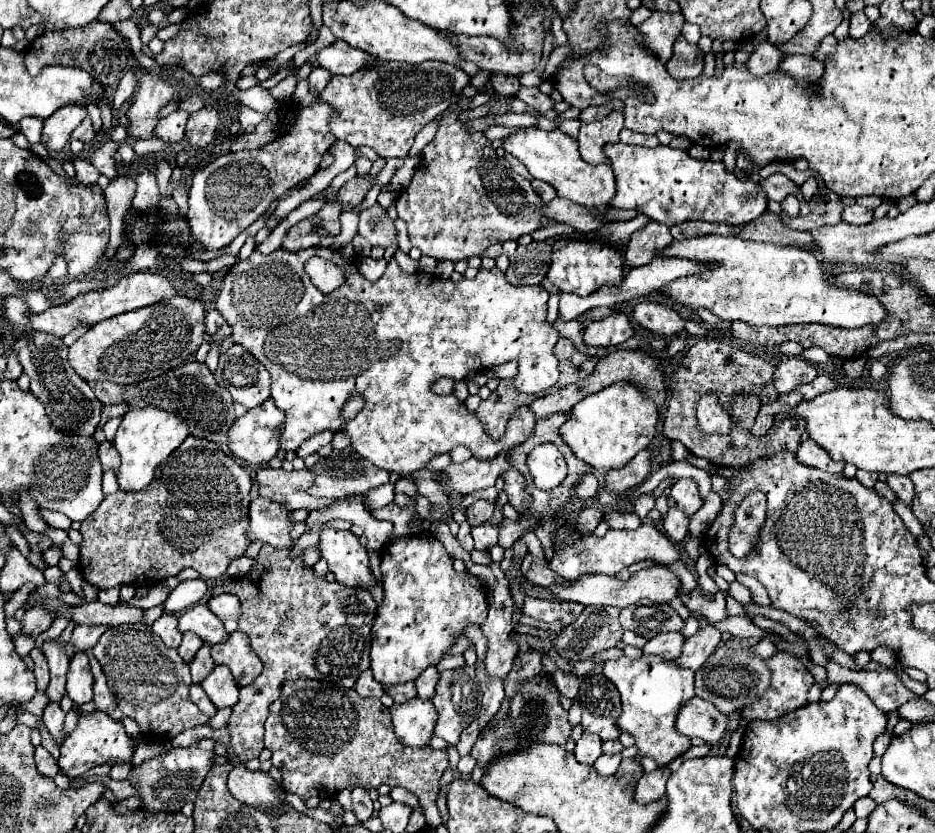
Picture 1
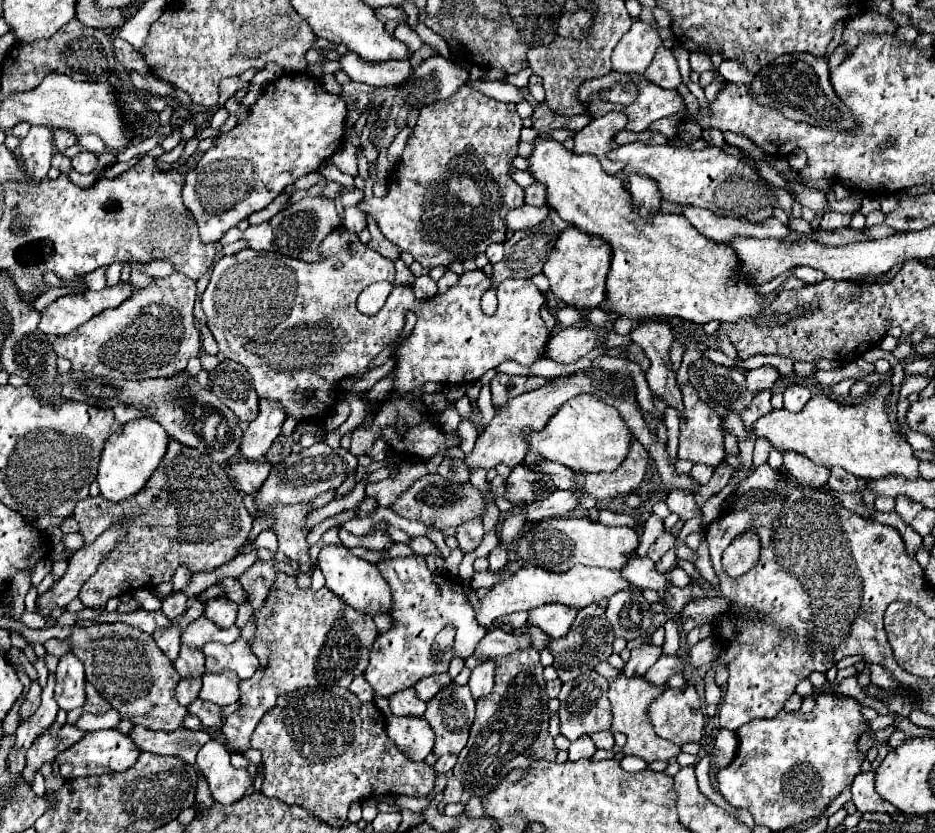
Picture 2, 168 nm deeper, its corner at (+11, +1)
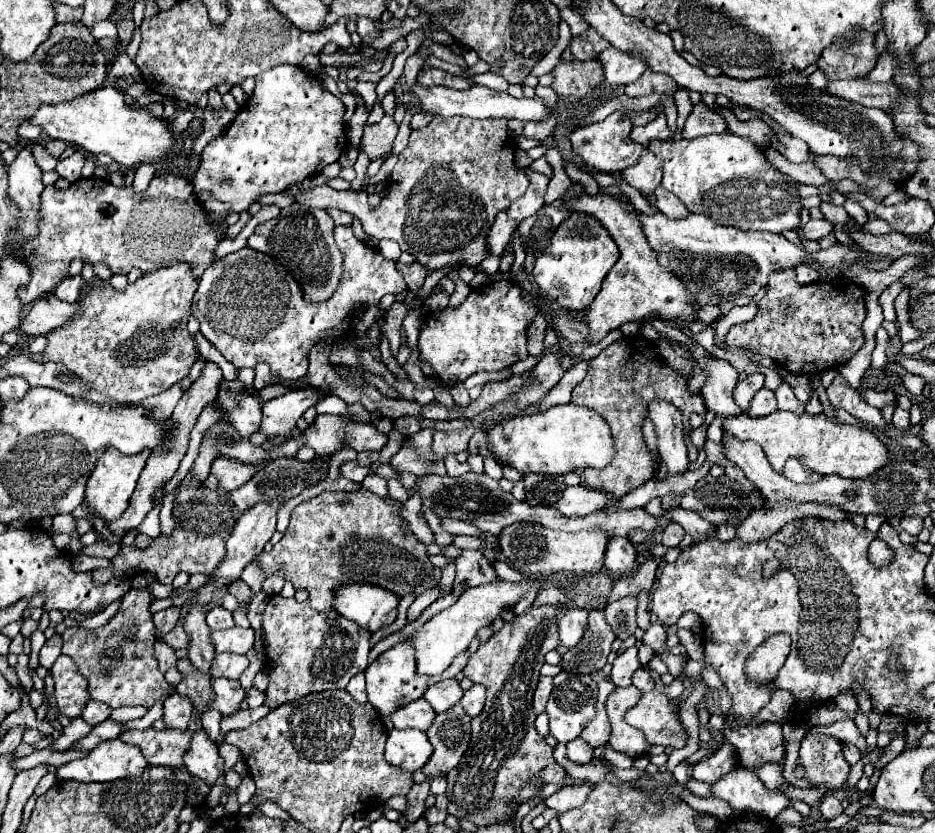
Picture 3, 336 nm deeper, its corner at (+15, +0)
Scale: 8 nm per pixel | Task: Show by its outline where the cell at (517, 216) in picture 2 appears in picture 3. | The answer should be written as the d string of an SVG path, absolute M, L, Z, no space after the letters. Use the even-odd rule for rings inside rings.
M506 211L498 213L496 221L490 227L490 235L488 235L488 249L492 255L500 255L504 251L504 247L508 245L508 241L512 239L516 231L516 221L508 217Z

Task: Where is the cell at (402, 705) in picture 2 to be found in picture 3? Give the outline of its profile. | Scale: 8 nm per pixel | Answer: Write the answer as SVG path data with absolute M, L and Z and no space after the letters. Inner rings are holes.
M426 699L420 701L412 701L400 709L396 709L396 713L390 715L392 723L396 729L420 729L426 731L430 727L430 723L434 721L434 709L428 705Z

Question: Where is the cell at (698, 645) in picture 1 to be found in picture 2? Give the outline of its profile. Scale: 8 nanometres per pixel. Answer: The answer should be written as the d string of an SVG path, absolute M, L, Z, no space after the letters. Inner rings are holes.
M662 656L658 658L650 670L642 676L646 682L658 686L658 684L666 684L668 676L674 674L676 670L684 670L684 658L678 658L678 656Z

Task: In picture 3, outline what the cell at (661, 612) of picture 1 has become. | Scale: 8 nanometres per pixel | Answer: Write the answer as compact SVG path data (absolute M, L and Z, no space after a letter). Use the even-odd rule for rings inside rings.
M622 597L622 599L606 605L606 609L604 609L608 625L612 627L614 635L622 641L628 639L630 635L634 635L634 631L638 629L638 625L636 625L636 607L638 607L636 597Z

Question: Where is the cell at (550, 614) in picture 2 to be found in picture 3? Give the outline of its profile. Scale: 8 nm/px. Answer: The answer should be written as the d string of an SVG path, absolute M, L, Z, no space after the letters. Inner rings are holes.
M560 609L556 615L560 643L564 647L572 647L580 641L584 627L588 623L588 611L586 609Z

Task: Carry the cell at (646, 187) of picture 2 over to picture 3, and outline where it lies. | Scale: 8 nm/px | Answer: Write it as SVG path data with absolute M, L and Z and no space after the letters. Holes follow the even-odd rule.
M644 151L640 161L634 167L622 169L620 175L636 187L642 195L652 195L662 179L662 163L658 157L654 157L650 151Z

